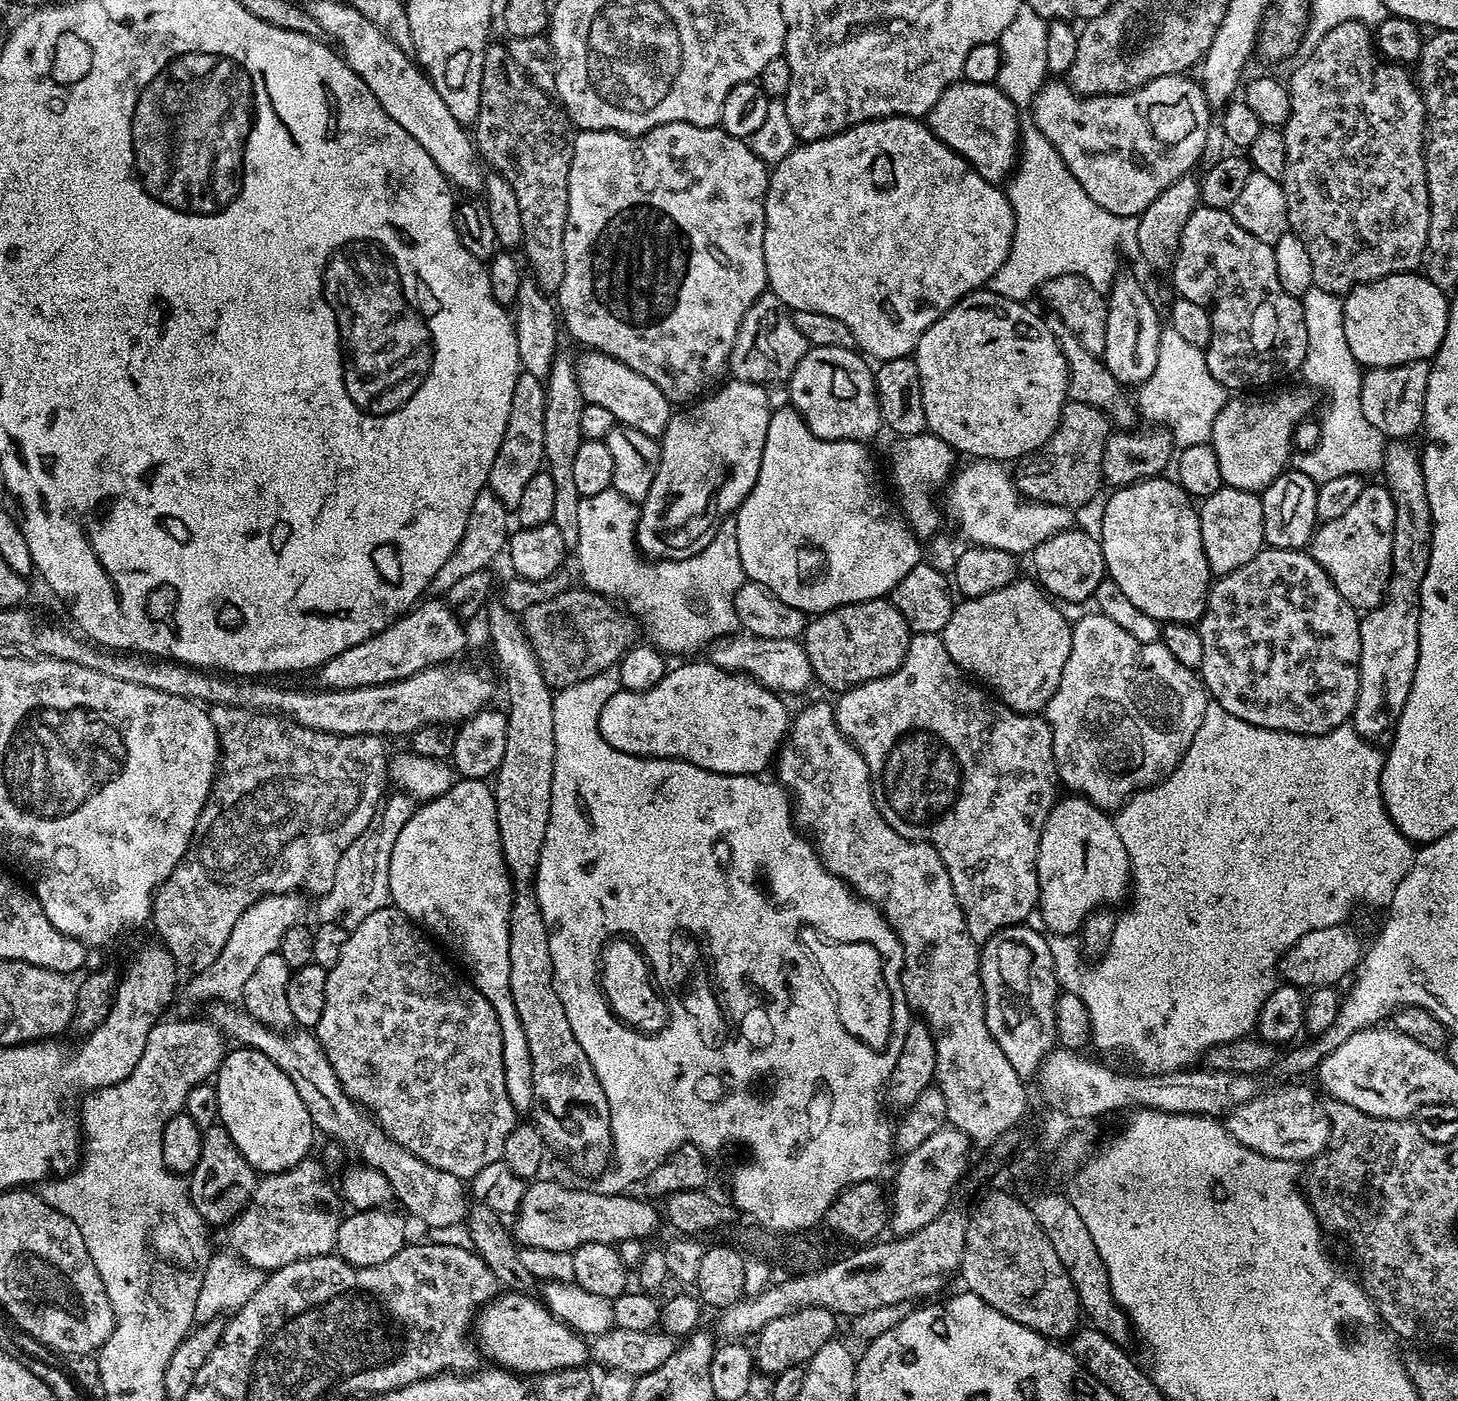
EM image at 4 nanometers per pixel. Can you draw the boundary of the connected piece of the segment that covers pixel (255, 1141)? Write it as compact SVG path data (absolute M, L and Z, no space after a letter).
M236 1046L225 1055L224 1061L214 1077L216 1093L218 1094L218 1106L220 1107L219 1123L234 1138L234 1146L242 1150L246 1162L255 1168L257 1173L271 1174L274 1172L285 1172L296 1164L301 1164L309 1155L312 1148L312 1134L314 1135L313 1122L306 1110L306 1102L298 1098L298 1090L294 1090L294 1082L266 1058L256 1048L245 1048Z

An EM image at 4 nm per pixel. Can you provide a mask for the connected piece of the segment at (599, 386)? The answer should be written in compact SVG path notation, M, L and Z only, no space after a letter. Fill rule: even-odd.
M595 350L581 352L584 353L580 357L577 355L574 363L578 386L584 395L585 404L602 406L605 410L610 410L610 414L614 414L619 423L634 430L642 430L642 434L657 438L663 436L674 408L662 394L662 390L658 390L658 386L654 386L650 378L630 370L630 366L612 356L607 356L605 352Z

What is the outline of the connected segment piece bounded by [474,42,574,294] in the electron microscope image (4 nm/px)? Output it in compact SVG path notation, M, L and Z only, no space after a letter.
M489 43L484 51L480 109L474 131L475 149L483 163L491 171L500 174L518 198L522 218L523 259L527 271L528 268L532 271L529 272L531 279L543 292L559 293L562 278L566 278L564 235L574 132L557 101L530 82L518 62L510 58L503 43Z

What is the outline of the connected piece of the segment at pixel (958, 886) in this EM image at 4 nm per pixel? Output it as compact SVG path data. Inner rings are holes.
M936 634L913 635L910 646L906 650L906 658L902 666L889 676L859 684L850 688L835 701L834 711L836 724L843 736L855 744L868 764L868 771L874 777L878 789L878 804L886 813L886 819L901 836L910 840L923 840L925 844L933 844L950 874L950 882L954 886L954 894L962 906L962 914L966 918L966 926L970 930L970 938L978 946L984 945L991 936L998 934L1003 928L1012 928L1016 924L1024 924L1027 915L1038 908L1040 902L1040 883L1038 882L1038 846L1042 838L1042 830L1046 826L1046 818L1058 799L1058 777L1054 750L1052 749L1052 731L1047 719L1040 714L1015 712L993 698L983 687L977 686L971 679L965 678L959 666L946 654L943 639Z

